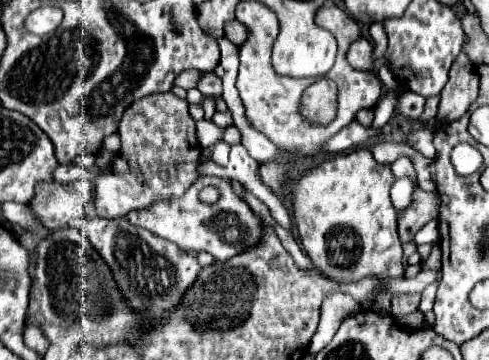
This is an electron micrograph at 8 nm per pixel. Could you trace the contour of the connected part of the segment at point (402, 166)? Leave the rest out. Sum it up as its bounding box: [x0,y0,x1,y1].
[391,156,417,190]

